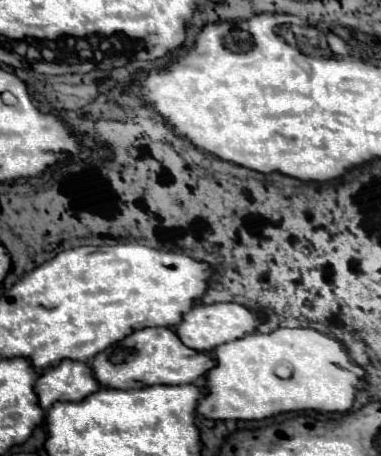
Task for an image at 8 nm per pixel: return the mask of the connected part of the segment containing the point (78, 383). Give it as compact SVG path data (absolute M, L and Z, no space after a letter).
M63 361L51 371L45 371L35 381L39 407L47 411L55 401L81 401L99 389L87 363Z

